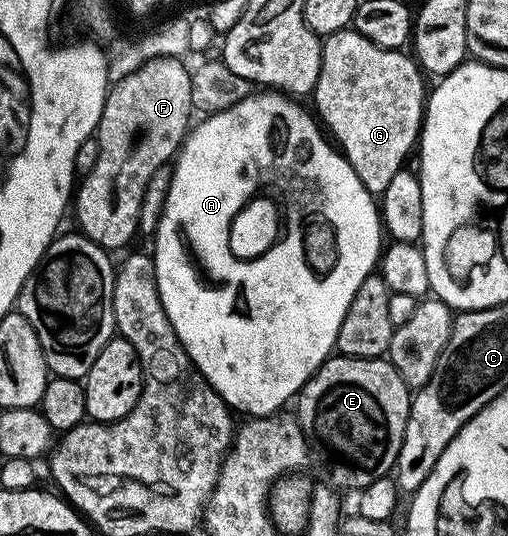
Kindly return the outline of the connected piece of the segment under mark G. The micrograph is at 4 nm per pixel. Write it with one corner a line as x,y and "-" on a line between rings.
352,29
324,36
321,45
319,81
311,96
312,102
317,102
316,114
319,119
321,114
320,122
327,131
329,126
328,134
339,144
345,158
355,169
359,181
363,181
363,185
374,197
382,195
391,177
395,177
395,173
399,173
406,166
405,158
412,147
414,150
423,126
427,86
425,87
424,81
421,80
423,72
416,58
412,54
404,55
405,53
401,49
392,51
375,45

